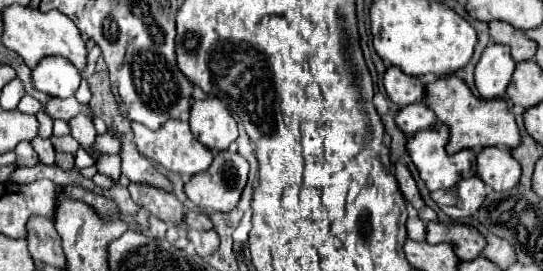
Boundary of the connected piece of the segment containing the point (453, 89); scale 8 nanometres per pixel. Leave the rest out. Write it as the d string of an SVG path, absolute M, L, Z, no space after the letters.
M455 75L439 77L437 81L427 85L427 105L435 111L437 119L441 123L445 123L451 131L451 137L447 143L447 153L457 153L461 149L481 151L481 149L493 147L493 145L503 145L503 147L515 149L521 143L519 127L517 127L515 117L511 115L507 103L503 99L475 97L471 93L471 89L465 85L465 81Z

